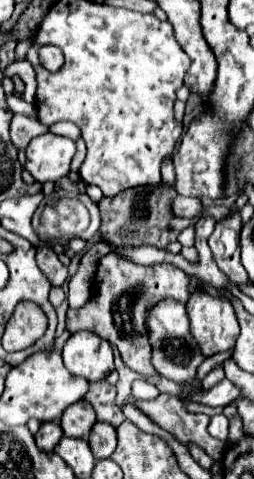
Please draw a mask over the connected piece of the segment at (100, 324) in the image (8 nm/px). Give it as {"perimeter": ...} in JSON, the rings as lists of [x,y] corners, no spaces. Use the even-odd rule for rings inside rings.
{"perimeter":[[[106,255],[100,259],[96,277],[94,277],[94,295],[80,309],[68,309],[66,329],[70,333],[76,331],[92,331],[102,339],[114,343],[122,355],[122,361],[142,377],[154,377],[158,371],[152,367],[152,345],[148,339],[148,311],[156,307],[162,299],[188,299],[188,283],[190,277],[170,263],[158,265],[136,265],[118,255]]]}

